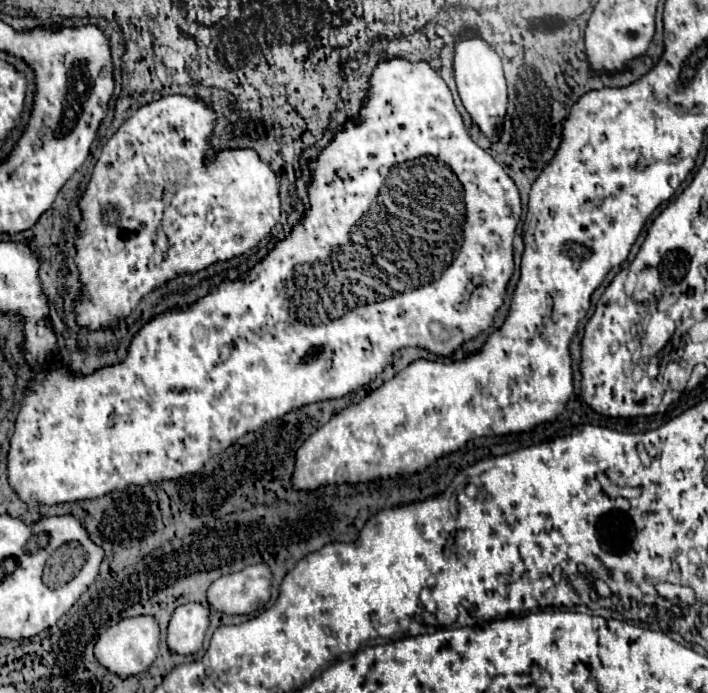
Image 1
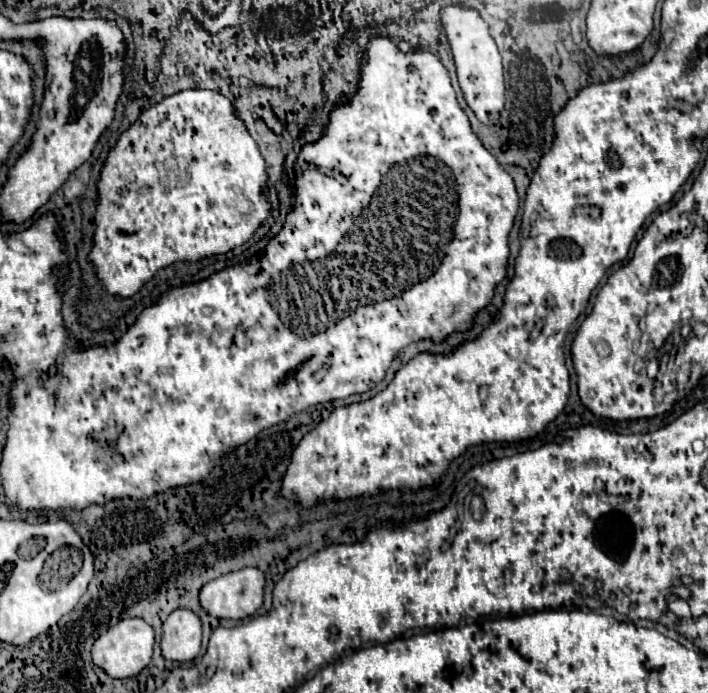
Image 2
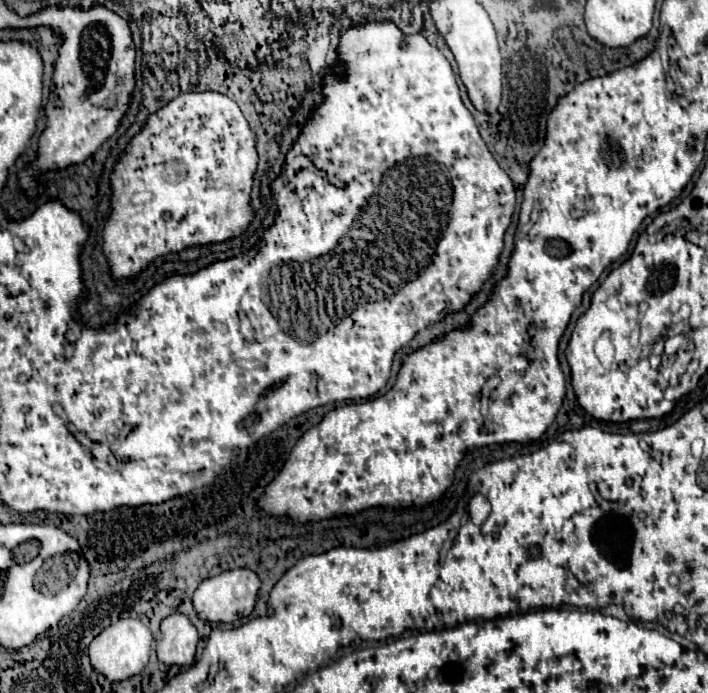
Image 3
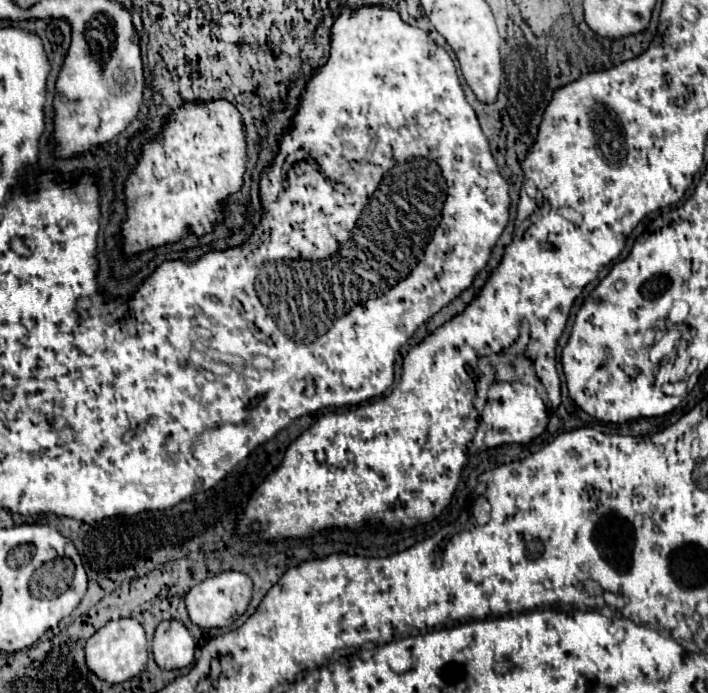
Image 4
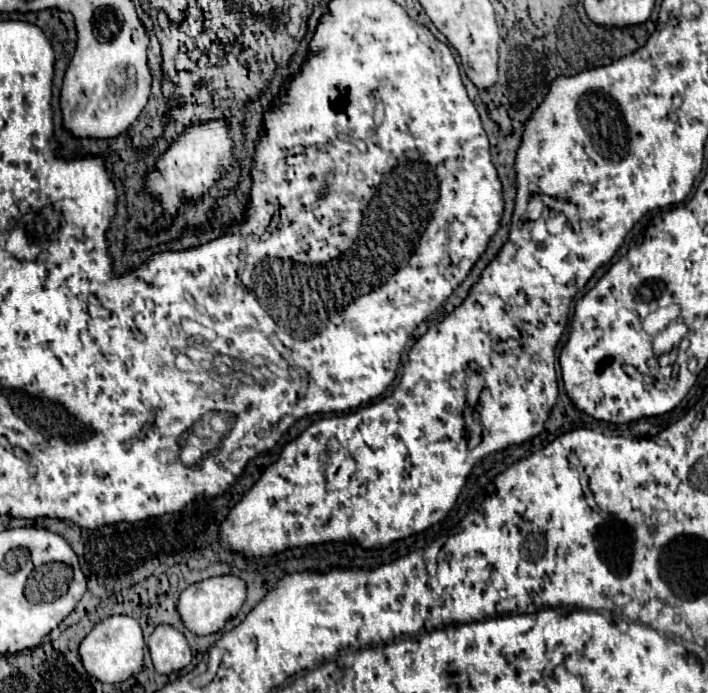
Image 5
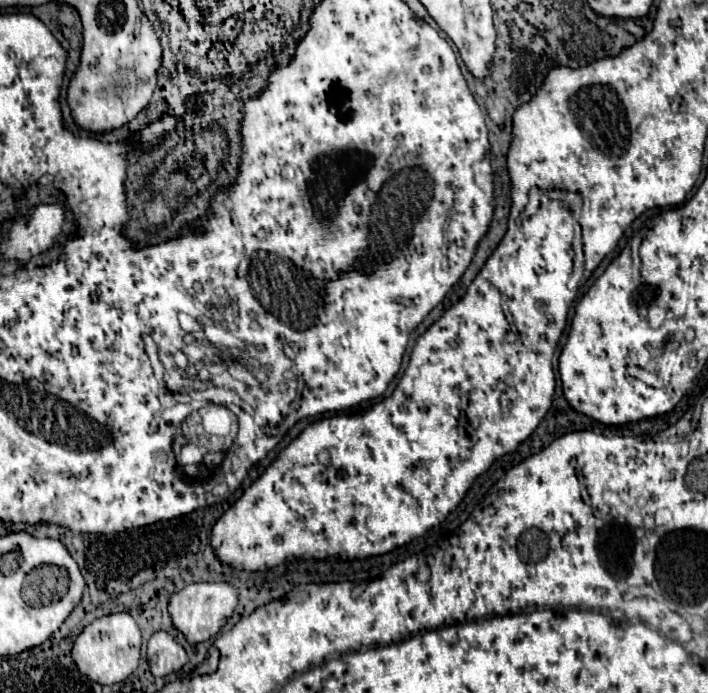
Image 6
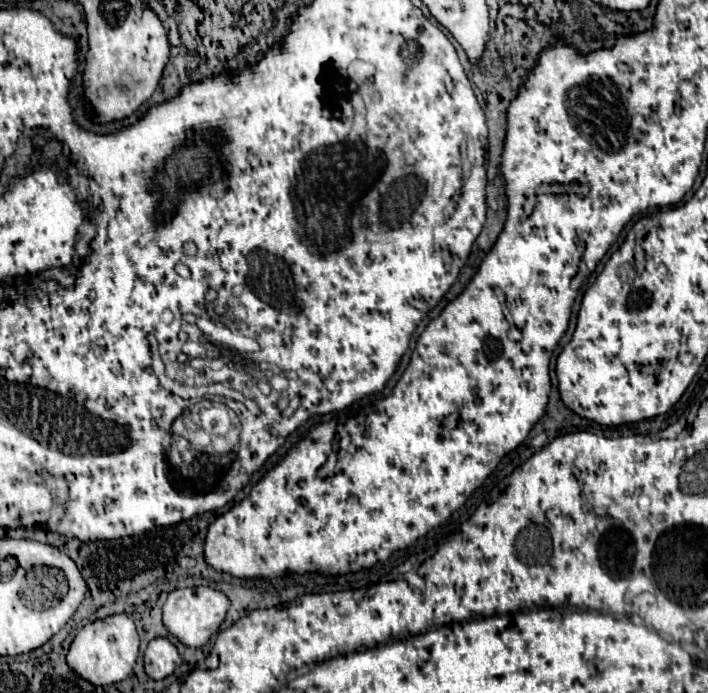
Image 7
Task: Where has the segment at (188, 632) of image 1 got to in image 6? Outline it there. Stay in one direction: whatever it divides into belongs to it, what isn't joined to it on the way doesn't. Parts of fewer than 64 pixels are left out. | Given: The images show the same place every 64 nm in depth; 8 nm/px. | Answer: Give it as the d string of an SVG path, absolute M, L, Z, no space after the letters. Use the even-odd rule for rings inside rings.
M166 632L152 634L152 638L148 642L146 658L150 664L152 676L168 676L168 674L180 670L188 662L184 648Z

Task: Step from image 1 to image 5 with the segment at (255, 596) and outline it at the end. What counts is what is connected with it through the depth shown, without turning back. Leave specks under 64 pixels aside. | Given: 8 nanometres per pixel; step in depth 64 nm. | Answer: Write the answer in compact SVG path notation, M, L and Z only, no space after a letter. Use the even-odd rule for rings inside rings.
M218 576L218 578L208 578L196 584L190 584L184 592L178 596L176 610L180 614L182 624L194 632L196 636L208 636L224 628L224 624L234 618L240 610L240 606L246 600L246 584L236 578L236 576Z

